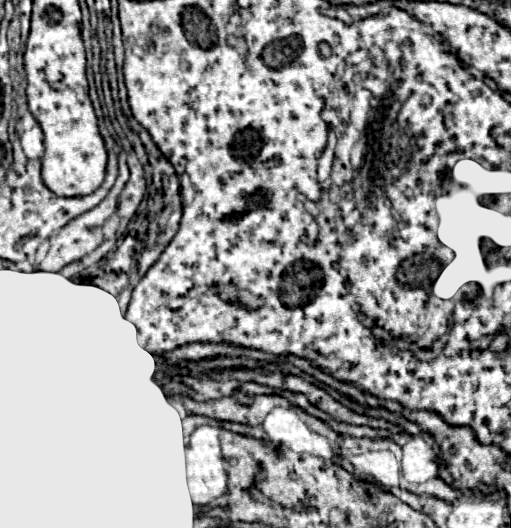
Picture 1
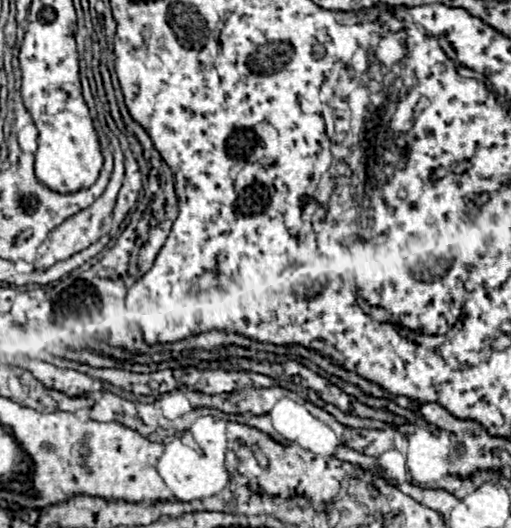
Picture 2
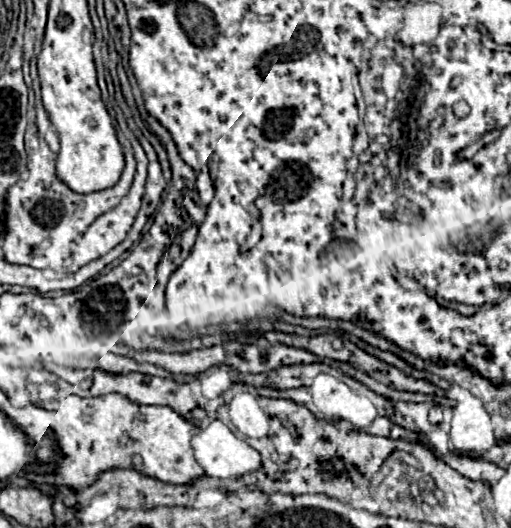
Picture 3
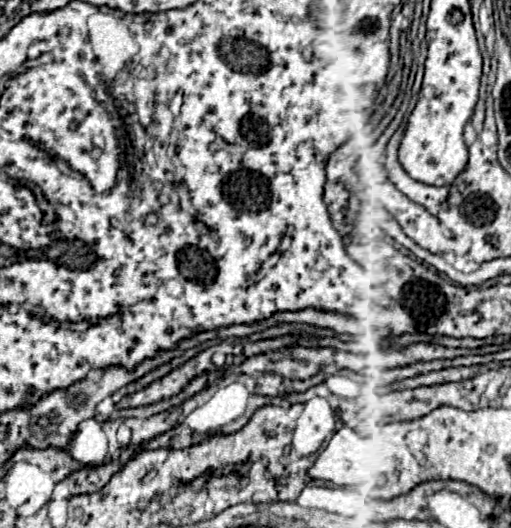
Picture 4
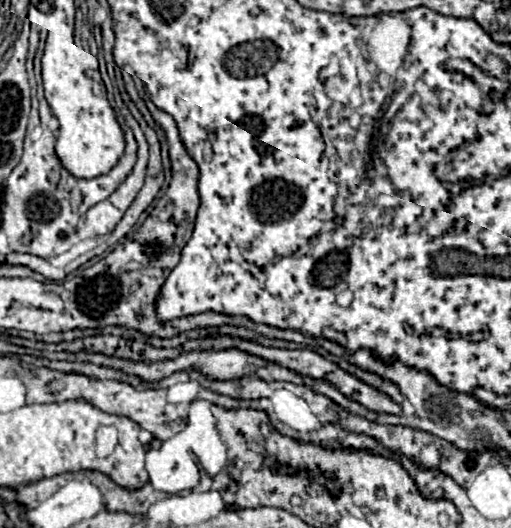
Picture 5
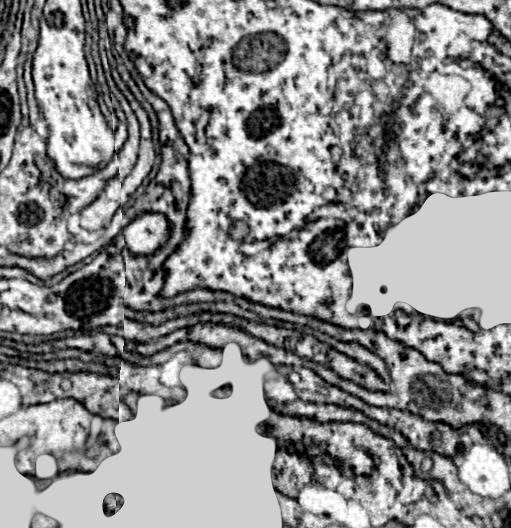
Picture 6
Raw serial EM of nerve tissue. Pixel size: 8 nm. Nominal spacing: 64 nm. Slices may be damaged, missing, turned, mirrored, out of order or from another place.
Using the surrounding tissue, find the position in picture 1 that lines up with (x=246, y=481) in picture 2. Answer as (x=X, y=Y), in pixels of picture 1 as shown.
(x=239, y=482)

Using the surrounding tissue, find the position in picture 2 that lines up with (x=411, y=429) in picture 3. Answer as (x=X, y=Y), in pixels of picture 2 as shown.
(x=369, y=451)

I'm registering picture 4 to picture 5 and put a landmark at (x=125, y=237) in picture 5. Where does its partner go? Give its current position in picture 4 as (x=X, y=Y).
(x=395, y=238)

